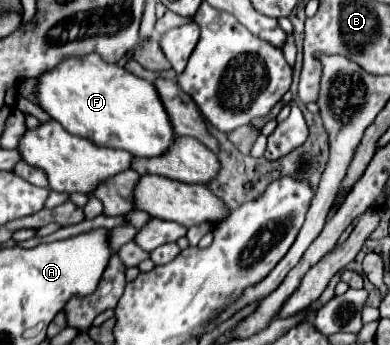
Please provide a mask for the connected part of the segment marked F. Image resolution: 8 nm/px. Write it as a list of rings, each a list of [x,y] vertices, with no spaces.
[[[88,54],[84,58],[68,58],[62,60],[56,68],[44,72],[44,76],[38,76],[38,84],[34,88],[38,106],[56,122],[60,122],[68,132],[78,134],[82,138],[90,138],[90,142],[106,148],[120,148],[126,152],[132,152],[132,156],[150,158],[164,154],[172,142],[174,132],[168,120],[168,114],[156,94],[156,88],[152,82],[134,76],[126,68],[118,64],[108,64],[100,60],[96,54]]]

